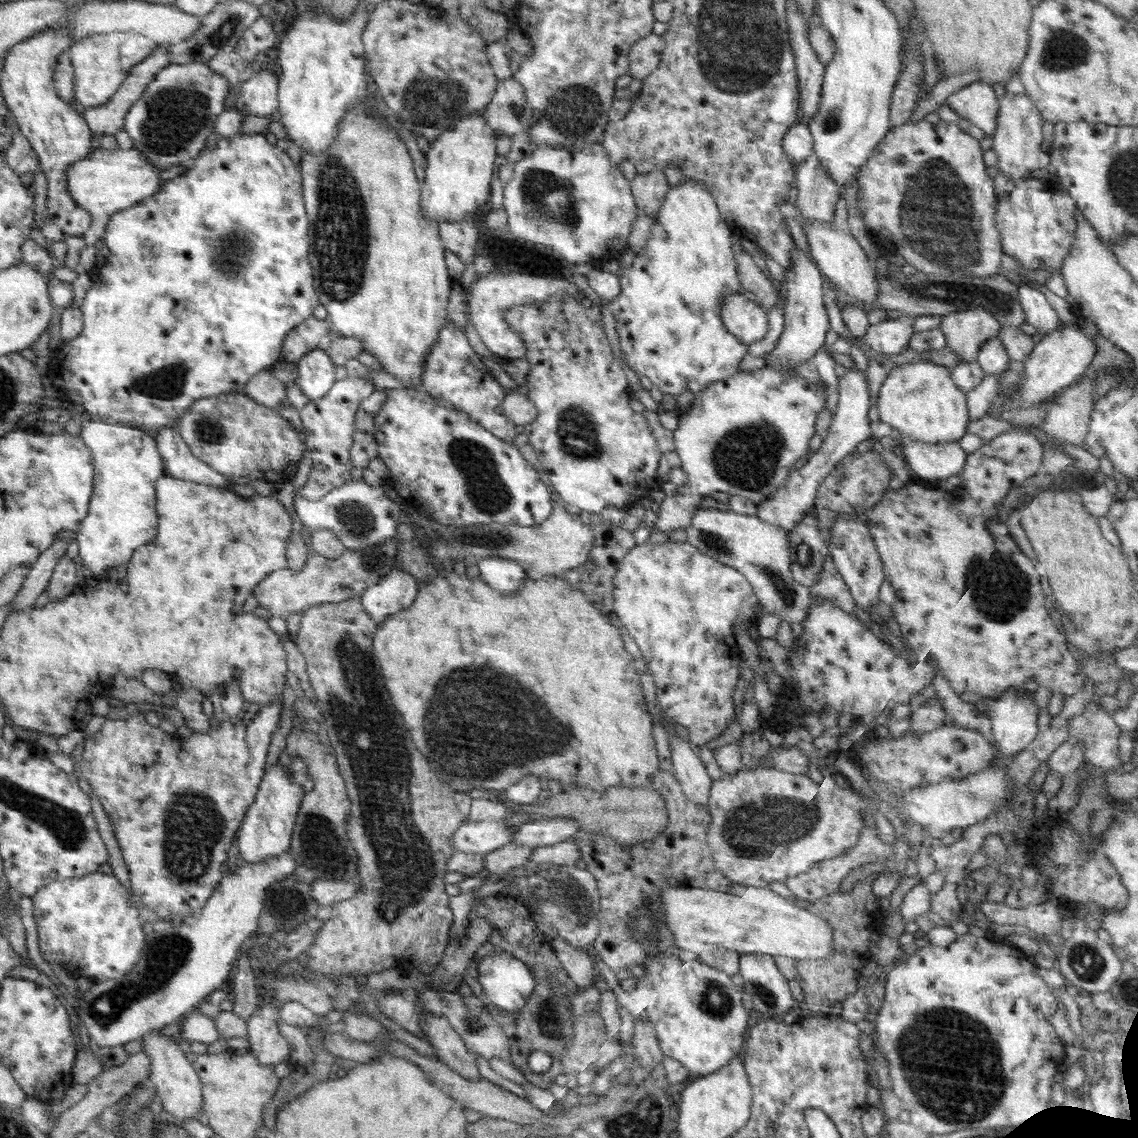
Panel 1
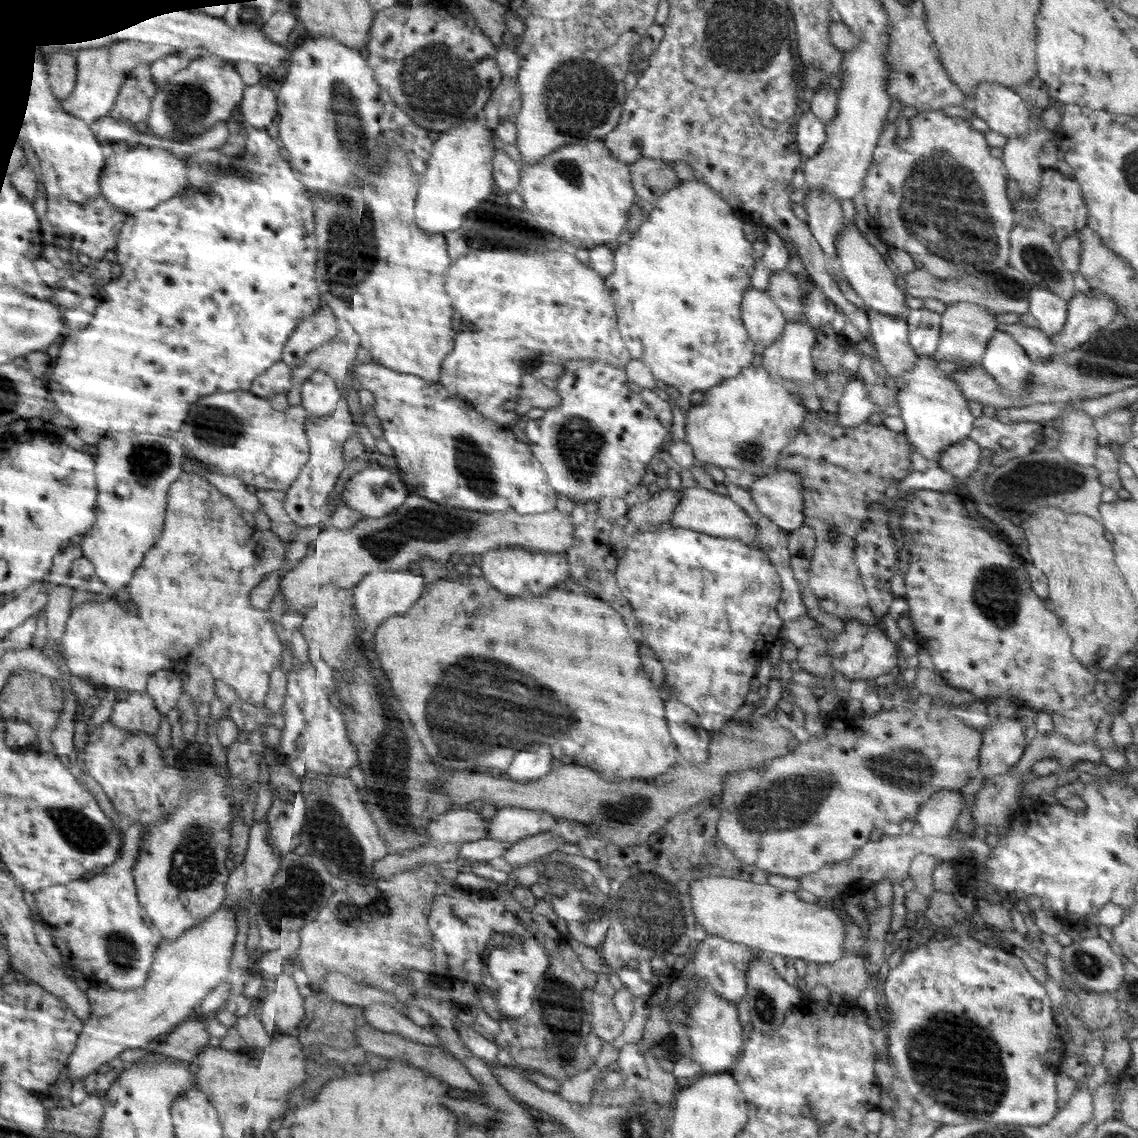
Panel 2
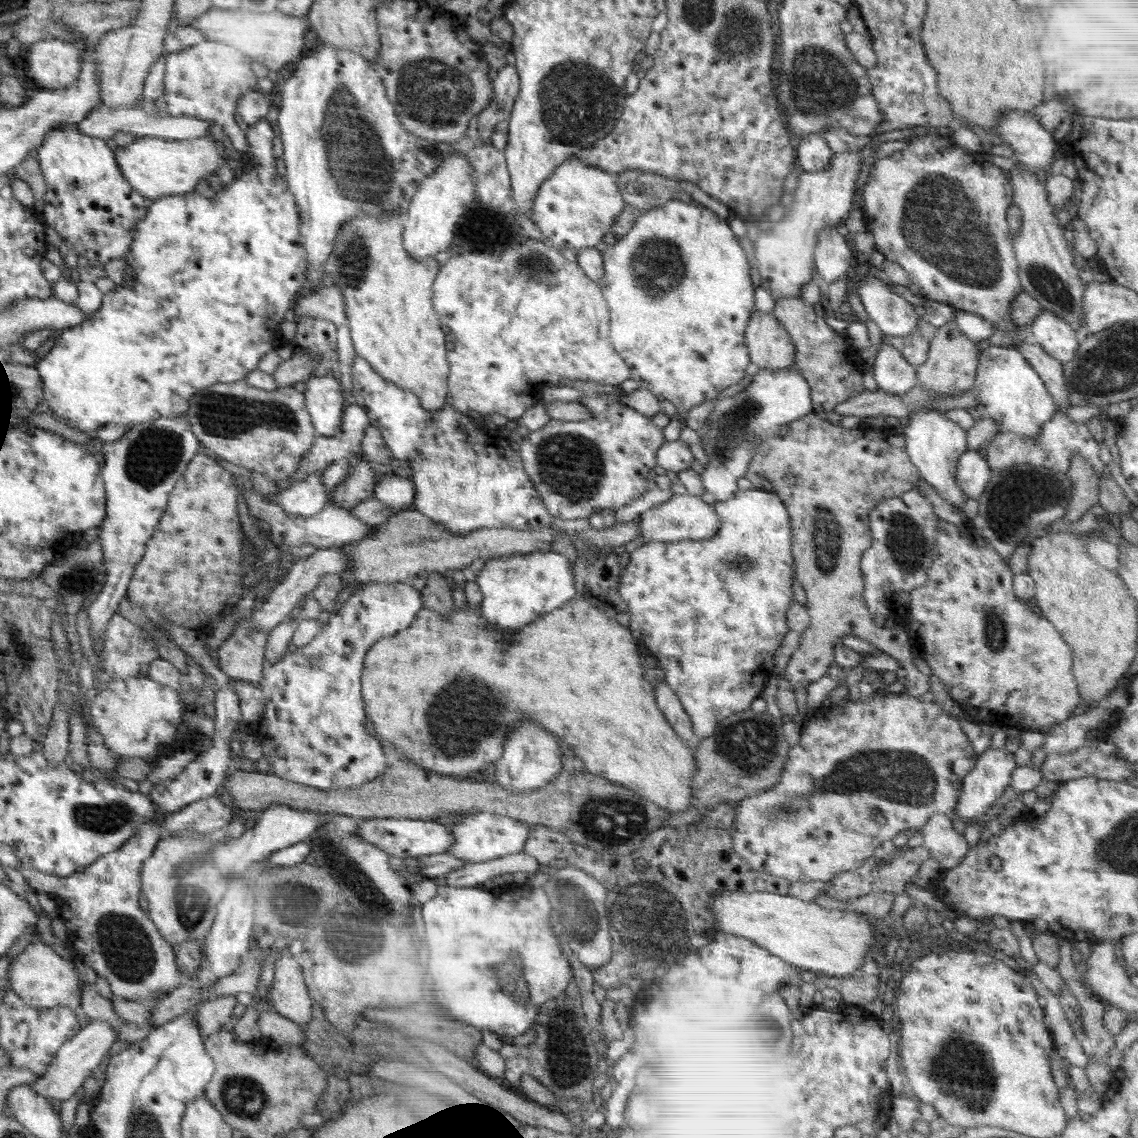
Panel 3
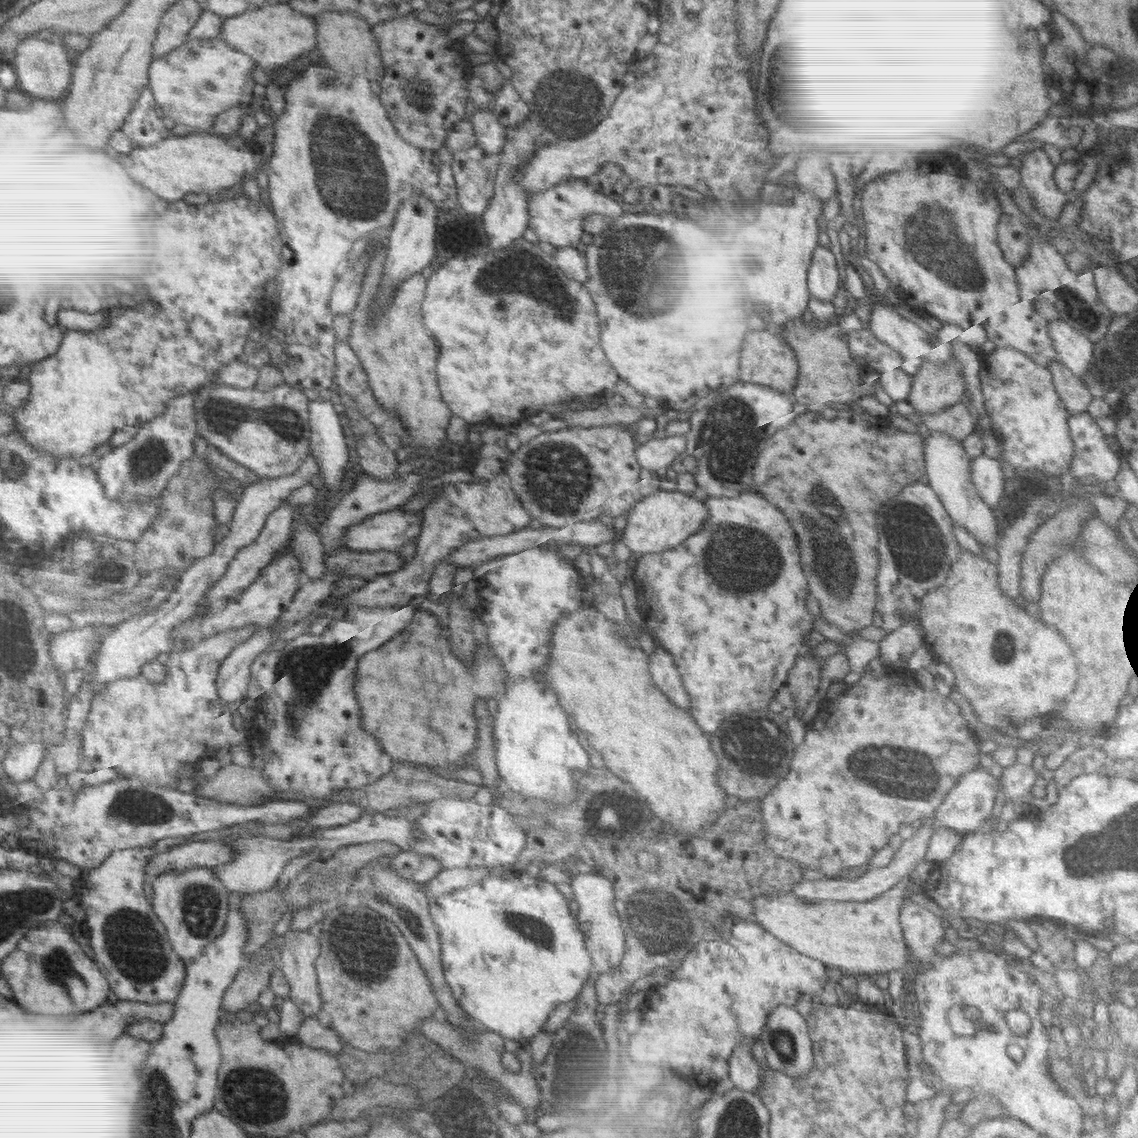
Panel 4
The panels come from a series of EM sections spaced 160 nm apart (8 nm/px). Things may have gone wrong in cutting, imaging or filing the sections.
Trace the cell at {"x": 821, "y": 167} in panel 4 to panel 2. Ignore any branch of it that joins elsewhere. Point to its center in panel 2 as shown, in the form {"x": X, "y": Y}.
{"x": 810, "y": 133}

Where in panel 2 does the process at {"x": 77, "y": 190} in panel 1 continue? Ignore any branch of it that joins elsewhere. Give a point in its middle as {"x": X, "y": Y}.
{"x": 137, "y": 182}

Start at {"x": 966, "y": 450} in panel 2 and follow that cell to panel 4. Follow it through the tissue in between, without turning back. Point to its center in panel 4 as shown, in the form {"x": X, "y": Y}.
{"x": 987, "y": 475}

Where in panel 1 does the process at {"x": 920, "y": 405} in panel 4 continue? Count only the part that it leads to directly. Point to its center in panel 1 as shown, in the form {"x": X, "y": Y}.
{"x": 966, "y": 331}

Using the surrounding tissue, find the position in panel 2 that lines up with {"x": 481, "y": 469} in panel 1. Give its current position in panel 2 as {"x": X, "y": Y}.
{"x": 487, "y": 454}

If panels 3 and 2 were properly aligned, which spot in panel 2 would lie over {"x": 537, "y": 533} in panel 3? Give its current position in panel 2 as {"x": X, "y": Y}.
{"x": 538, "y": 524}

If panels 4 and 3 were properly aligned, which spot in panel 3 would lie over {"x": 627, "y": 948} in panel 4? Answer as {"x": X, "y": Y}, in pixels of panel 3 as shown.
{"x": 620, "y": 952}

